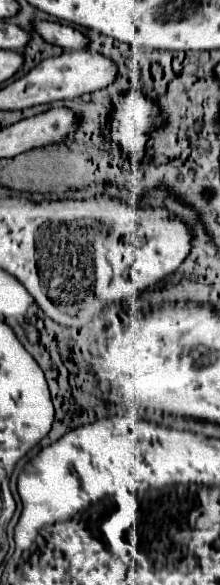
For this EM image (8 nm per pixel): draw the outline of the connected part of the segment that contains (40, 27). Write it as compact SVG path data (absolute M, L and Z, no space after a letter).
M36 21L36 31L52 45L58 45L62 49L86 49L90 45L88 37L68 25L50 23L50 21Z

